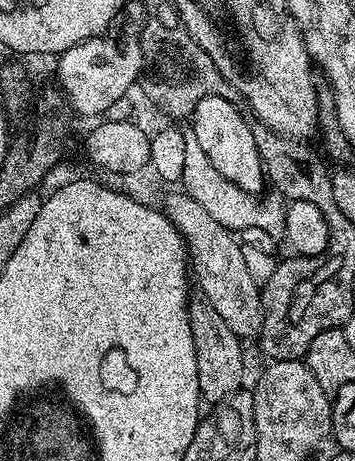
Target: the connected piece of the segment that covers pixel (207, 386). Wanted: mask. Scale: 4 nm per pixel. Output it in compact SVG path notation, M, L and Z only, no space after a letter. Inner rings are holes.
M201 295L191 296L190 326L192 327L192 343L196 343L196 371L198 372L198 392L203 402L217 403L228 395L239 392L242 385L242 345L243 342L224 323L224 318L216 312L216 307L208 303Z

